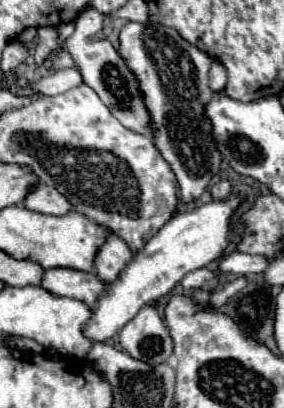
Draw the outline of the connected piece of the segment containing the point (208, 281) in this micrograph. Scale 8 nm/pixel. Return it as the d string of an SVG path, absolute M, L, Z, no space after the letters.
M201 269L201 271L191 271L189 275L185 275L185 279L181 281L183 289L203 289L203 291L211 291L219 285L219 275L211 269Z

